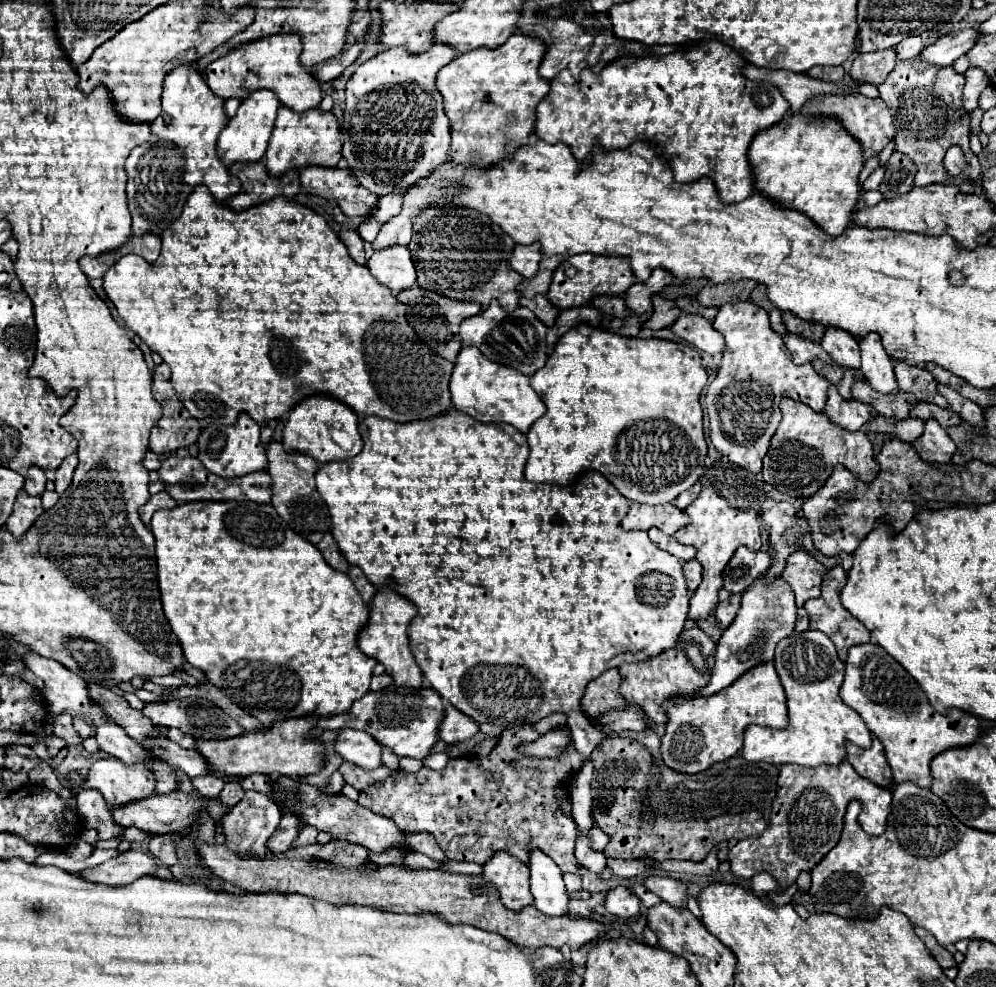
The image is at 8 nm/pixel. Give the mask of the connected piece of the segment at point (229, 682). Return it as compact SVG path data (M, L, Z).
M192 501L184 505L176 505L174 509L160 509L154 513L150 529L156 537L156 561L158 561L158 587L162 593L162 609L164 615L180 641L182 653L190 665L204 671L204 675L224 691L234 703L238 703L246 713L260 719L264 725L274 721L284 721L302 715L336 715L350 709L350 705L368 693L372 671L376 665L374 657L364 655L358 649L356 635L368 621L368 605L362 601L360 593L356 591L352 579L330 567L322 553L304 537L294 531L274 531L272 529L272 507L250 503L250 501Z

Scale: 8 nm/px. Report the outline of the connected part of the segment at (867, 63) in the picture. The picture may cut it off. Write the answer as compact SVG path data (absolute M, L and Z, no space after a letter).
M890 47L886 51L872 51L872 53L858 53L852 61L850 77L858 81L866 81L872 85L880 85L886 81L888 73L896 65L896 51Z

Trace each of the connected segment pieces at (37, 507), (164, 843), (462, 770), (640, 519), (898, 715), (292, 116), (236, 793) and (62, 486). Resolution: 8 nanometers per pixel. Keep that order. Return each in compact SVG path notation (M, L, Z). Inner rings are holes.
M20 491L14 503L14 511L10 513L6 527L14 537L22 537L22 533L36 521L36 517L42 513L42 501L40 497L28 495L26 491Z
M164 833L164 835L152 835L150 837L150 843L148 843L148 849L154 857L158 857L164 865L172 867L176 865L176 851L174 851L174 841L172 841L172 835L170 833Z
M532 727L506 729L498 745L484 759L456 757L442 771L428 767L416 773L398 771L360 791L360 805L390 817L404 833L426 831L434 835L448 859L482 865L494 851L506 851L526 863L528 849L538 847L554 859L562 873L578 873L574 857L576 827L560 811L554 787L570 781L582 767L582 757L574 745L570 745L570 753L560 757L560 761L526 761L526 757L518 757L514 745L518 741L532 741L534 737L538 733ZM510 761L516 765L508 765Z
M632 503L626 517L622 519L622 529L642 529L648 531L650 527L662 529L666 535L674 535L680 527L688 525L690 517L686 517L684 511L680 511L676 505L642 505Z
M876 643L852 645L848 649L840 697L882 741L896 785L912 781L922 788L930 788L933 781L930 759L944 749L974 743L980 733L976 717L962 709L950 709L950 713L934 711L914 677Z
M286 105L278 107L276 123L272 129L272 137L266 149L264 165L270 175L282 175L284 171L306 165L320 165L320 167L336 167L342 157L342 141L340 141L340 123L332 111L322 109L308 109L296 113Z
M226 783L224 785L224 789L222 789L222 793L218 795L218 801L220 801L220 805L226 805L228 809L230 807L234 807L240 799L244 797L244 789L238 785L238 783Z
M70 455L70 457L66 457L66 459L62 461L62 465L60 465L58 471L56 471L56 479L54 479L54 483L56 483L56 493L62 495L62 493L68 489L76 467L78 467L78 455Z

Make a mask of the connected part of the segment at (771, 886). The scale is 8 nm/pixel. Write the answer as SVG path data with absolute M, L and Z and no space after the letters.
M758 873L758 875L754 875L752 877L752 891L756 893L756 895L766 895L766 893L770 893L770 891L774 891L774 893L778 893L778 885L776 885L778 881L770 875L770 873Z

